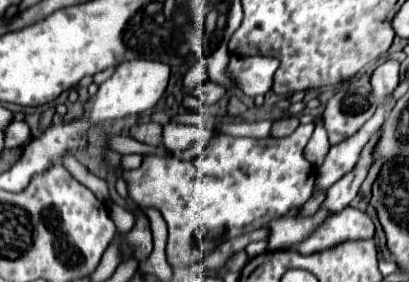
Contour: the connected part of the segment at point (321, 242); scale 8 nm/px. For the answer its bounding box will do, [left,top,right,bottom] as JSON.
[293,206,373,254]

